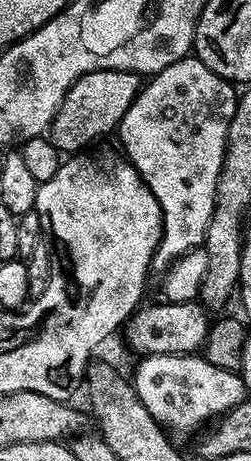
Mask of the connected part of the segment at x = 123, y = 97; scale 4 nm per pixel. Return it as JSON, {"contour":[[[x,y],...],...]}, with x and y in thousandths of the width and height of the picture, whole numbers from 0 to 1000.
{"contour":[[[386,150],[335,158],[255,206],[223,249],[207,258],[191,295],[231,330],[251,336],[307,336],[355,325],[386,297],[466,282],[510,232],[546,210],[558,167],[494,150]]]}

